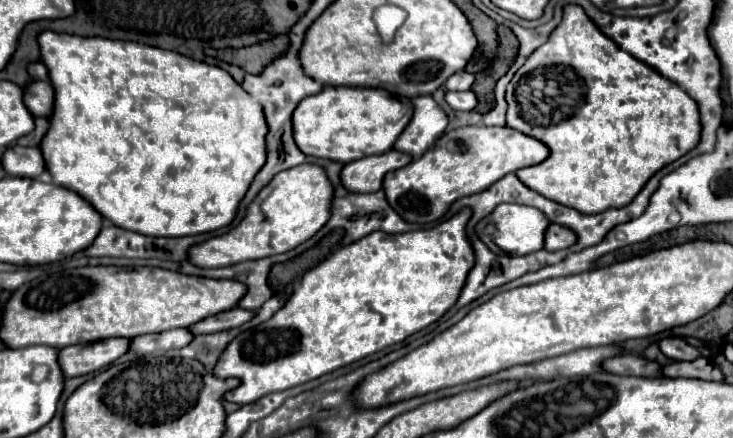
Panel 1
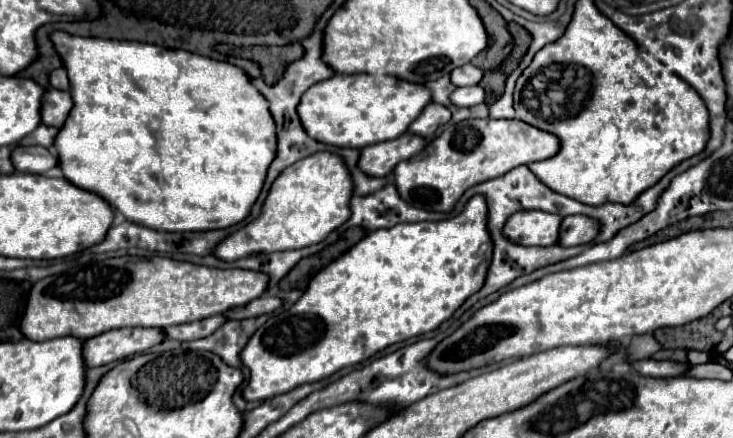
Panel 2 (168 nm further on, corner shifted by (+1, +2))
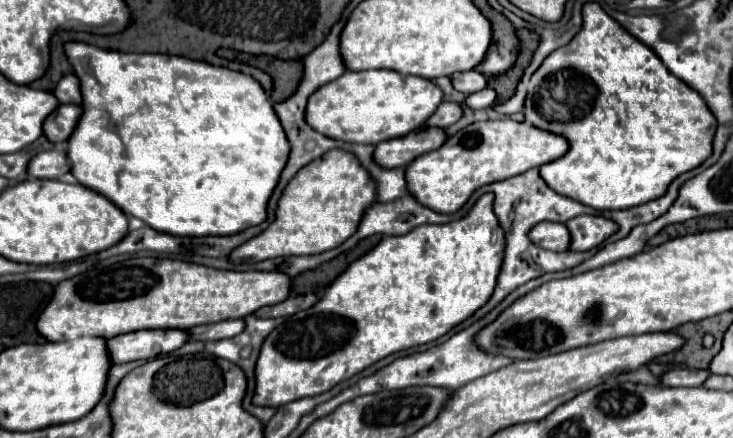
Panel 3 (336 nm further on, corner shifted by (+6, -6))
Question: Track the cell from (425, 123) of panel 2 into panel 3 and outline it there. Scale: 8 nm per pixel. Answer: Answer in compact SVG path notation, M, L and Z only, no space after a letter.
M442 102L438 106L438 110L428 118L426 126L432 126L432 128L448 128L454 122L458 122L460 116L462 116L462 108L458 104L454 104L454 102Z

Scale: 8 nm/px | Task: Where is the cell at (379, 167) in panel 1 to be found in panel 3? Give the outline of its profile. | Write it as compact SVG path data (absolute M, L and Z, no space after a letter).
M422 128L404 138L396 138L392 142L380 142L374 150L374 162L382 168L404 168L414 158L440 148L446 140L444 130L440 128Z

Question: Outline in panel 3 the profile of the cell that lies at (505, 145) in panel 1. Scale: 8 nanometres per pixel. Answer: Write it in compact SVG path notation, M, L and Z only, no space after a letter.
M510 118L474 122L454 136L448 136L438 150L412 160L406 166L406 184L408 192L422 206L440 214L454 214L466 204L476 188L554 162L566 150L566 138L536 130L526 122L514 122Z

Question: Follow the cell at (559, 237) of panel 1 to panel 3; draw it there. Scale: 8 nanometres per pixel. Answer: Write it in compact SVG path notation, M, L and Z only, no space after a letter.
M576 216L566 226L570 230L570 250L574 252L592 250L618 230L612 220L602 216Z

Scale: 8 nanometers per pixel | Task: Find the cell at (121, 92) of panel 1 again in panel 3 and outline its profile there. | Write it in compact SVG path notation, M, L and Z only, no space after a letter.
M66 42L64 44L68 62L74 68L74 74L80 80L82 92L82 116L68 138L68 160L72 164L74 178L94 192L106 196L112 204L116 204L124 214L134 216L154 230L162 230L172 236L204 236L204 234L238 234L250 226L262 224L266 220L266 204L268 198L280 178L280 170L288 160L288 140L280 126L278 116L274 114L272 102L262 90L262 86L242 72L234 72L228 68L212 66L206 62L190 60L184 56L168 56L168 54L126 54L116 50L104 50L98 46L90 46L84 42Z

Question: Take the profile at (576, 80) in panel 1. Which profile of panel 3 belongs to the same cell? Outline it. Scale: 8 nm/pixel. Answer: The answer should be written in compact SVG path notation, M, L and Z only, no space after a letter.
M586 2L584 8L582 8L582 28L580 32L562 48L554 50L542 64L540 68L532 74L530 78L530 84L528 84L528 94L526 94L526 102L524 102L524 120L540 130L546 130L546 132L552 132L552 134L558 134L558 136L564 136L568 138L568 144L570 144L570 150L554 160L552 164L544 164L540 166L540 176L542 180L558 194L562 196L568 196L580 204L586 204L594 210L622 210L622 208L632 208L632 206L640 206L648 200L654 200L654 198L660 198L664 196L668 184L680 176L682 172L688 172L696 166L700 166L710 154L712 154L712 138L714 138L714 130L716 130L716 118L712 116L712 112L708 110L706 102L702 100L702 96L692 90L690 86L686 86L682 80L678 80L676 76L672 76L664 64L660 62L660 58L648 48L644 46L640 40L636 40L634 36L630 36L628 32L624 32L624 28L612 20L602 8L600 4L596 2Z

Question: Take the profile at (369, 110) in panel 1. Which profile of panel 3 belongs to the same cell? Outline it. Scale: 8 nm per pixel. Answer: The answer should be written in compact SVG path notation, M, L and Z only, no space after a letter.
M392 70L344 72L338 80L324 84L308 98L306 122L322 136L376 146L378 142L400 138L422 128L440 102L442 90L424 78L402 76Z

